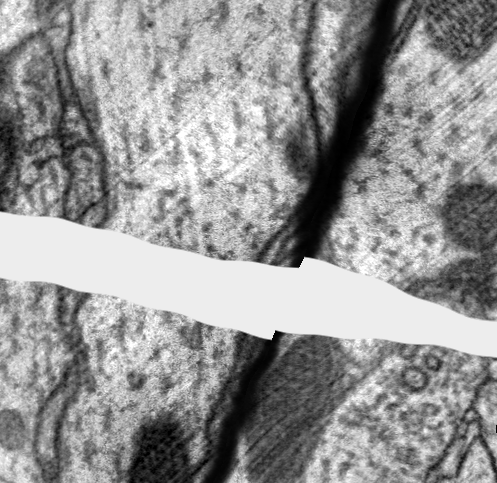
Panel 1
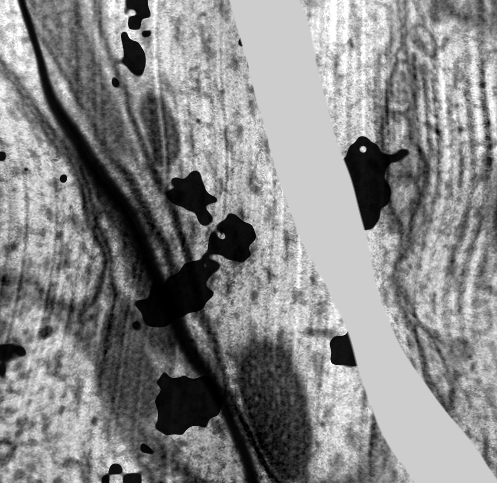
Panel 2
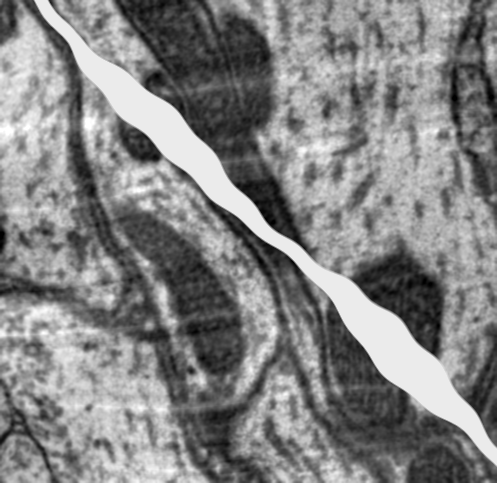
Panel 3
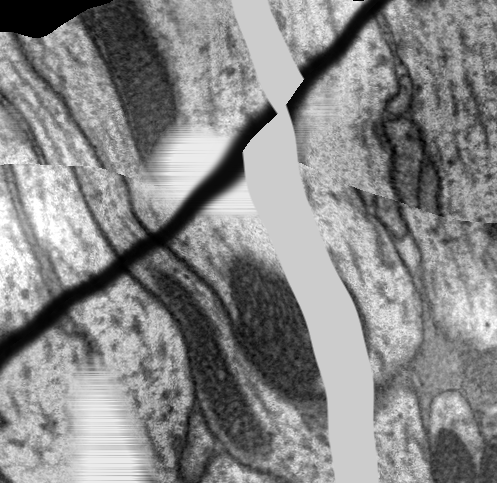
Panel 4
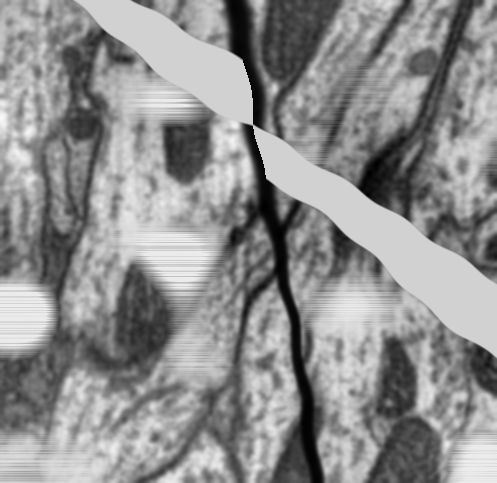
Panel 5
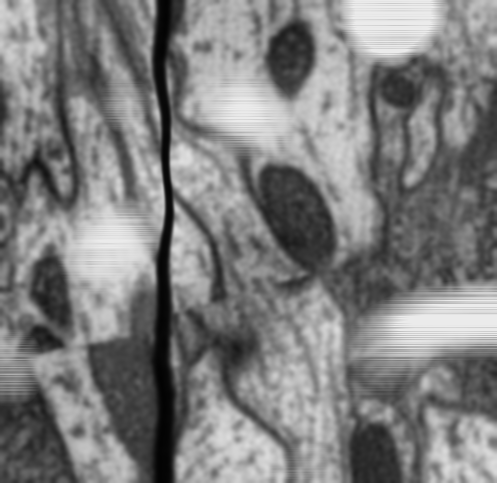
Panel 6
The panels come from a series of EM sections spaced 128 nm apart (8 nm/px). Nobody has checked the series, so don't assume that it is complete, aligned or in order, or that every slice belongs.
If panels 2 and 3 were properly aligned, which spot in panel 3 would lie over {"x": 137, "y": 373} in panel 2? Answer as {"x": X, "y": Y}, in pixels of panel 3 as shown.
{"x": 185, "y": 385}

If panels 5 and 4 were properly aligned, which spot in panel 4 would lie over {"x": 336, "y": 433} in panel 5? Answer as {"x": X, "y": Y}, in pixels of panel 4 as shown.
{"x": 67, "y": 458}

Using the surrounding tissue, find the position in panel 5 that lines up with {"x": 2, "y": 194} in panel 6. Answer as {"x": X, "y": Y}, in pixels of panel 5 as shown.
{"x": 484, "y": 222}

